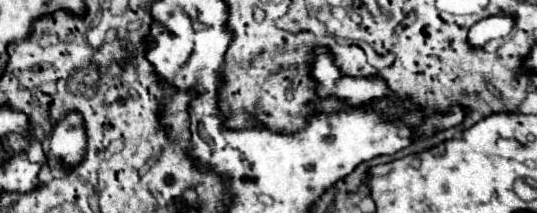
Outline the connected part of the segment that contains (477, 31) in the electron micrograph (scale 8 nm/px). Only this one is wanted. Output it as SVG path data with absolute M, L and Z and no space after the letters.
M489 16L487 20L481 20L475 26L471 26L469 40L473 46L485 46L491 40L507 38L513 26L515 22L511 16Z

